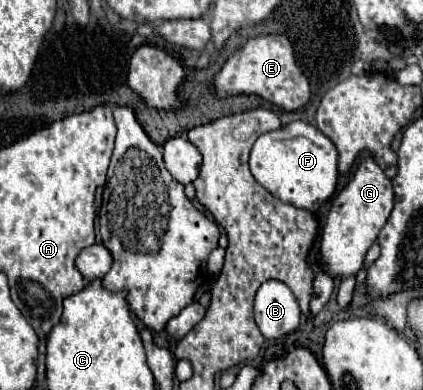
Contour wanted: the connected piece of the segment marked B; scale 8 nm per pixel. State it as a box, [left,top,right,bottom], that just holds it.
[255,281,301,339]

